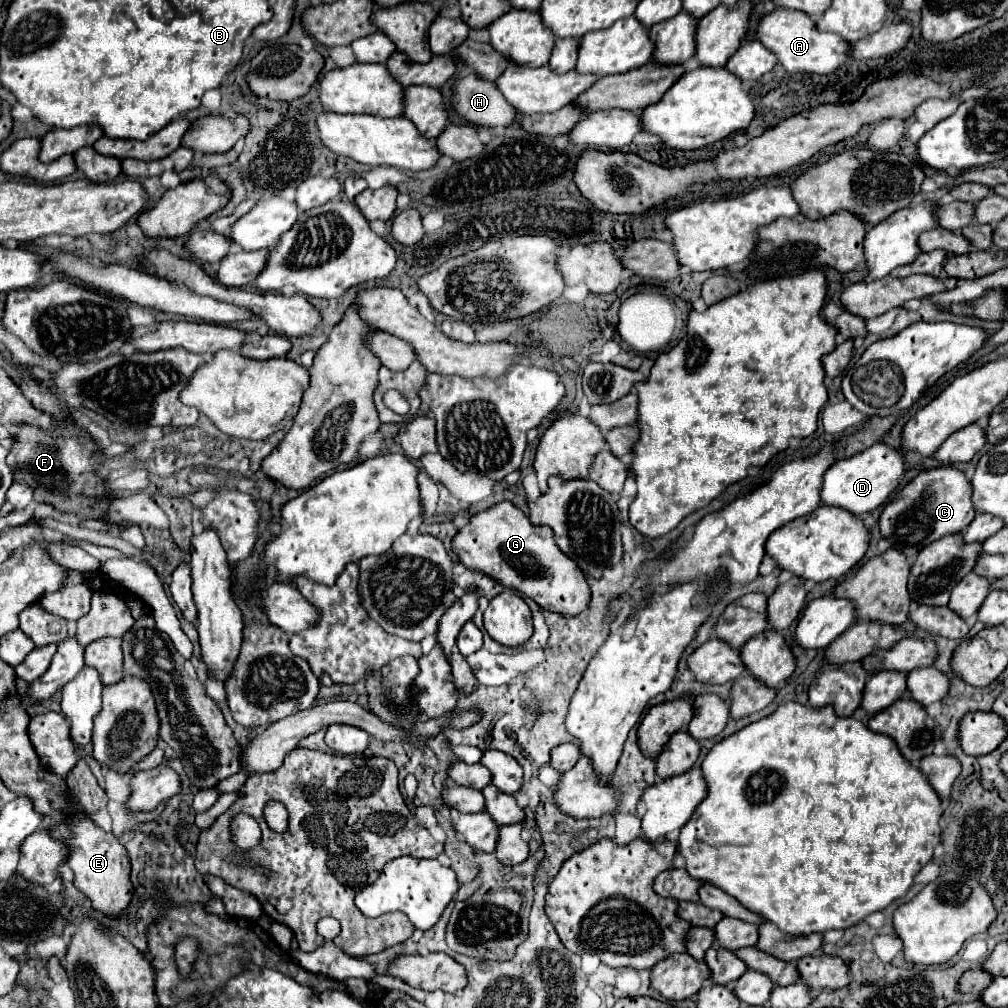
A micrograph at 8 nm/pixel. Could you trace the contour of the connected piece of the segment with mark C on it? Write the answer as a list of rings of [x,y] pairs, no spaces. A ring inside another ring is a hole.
[[[941,466],[929,472],[921,472],[901,492],[897,492],[897,496],[881,512],[879,532],[893,544],[893,548],[903,550],[909,562],[913,562],[925,544],[931,544],[949,534],[963,532],[973,518],[975,510],[971,504],[969,480],[953,466]]]

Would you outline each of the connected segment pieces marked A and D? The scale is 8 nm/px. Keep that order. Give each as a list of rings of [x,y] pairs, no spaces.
[[[775,8],[769,14],[763,14],[757,24],[755,32],[757,40],[771,50],[777,56],[777,62],[789,72],[807,72],[807,74],[831,74],[837,68],[841,68],[849,60],[849,42],[843,42],[837,34],[829,32],[817,32],[815,22],[799,12],[799,10],[787,10],[787,8]]]
[[[873,444],[865,452],[837,460],[823,476],[823,486],[821,486],[821,504],[823,506],[837,506],[843,508],[855,516],[861,516],[865,512],[875,510],[881,506],[889,494],[897,488],[901,476],[903,476],[903,456],[899,450],[889,448],[885,444]]]

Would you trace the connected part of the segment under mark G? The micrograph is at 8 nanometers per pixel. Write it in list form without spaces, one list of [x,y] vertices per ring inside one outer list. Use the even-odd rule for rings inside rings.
[[[501,502],[475,514],[453,538],[453,548],[469,570],[493,574],[497,582],[533,598],[547,610],[577,616],[591,600],[583,572],[559,550],[551,528],[531,524],[527,514],[511,502]]]

